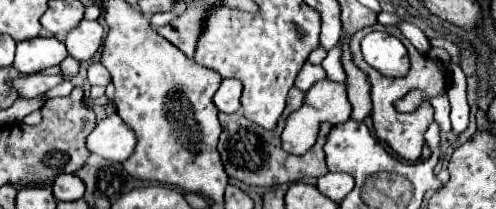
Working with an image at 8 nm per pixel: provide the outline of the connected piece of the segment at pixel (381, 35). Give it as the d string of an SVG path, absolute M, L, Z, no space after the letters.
M374 31L366 35L361 41L361 50L364 60L388 79L404 77L410 71L406 47L400 39L386 32Z

